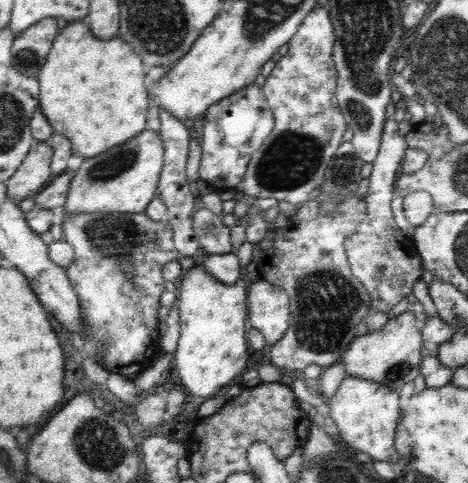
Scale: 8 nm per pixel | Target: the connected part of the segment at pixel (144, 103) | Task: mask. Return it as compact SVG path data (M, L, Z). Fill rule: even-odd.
M78 20L68 25L55 40L54 48L49 54L48 64L40 73L42 85L41 108L50 118L52 126L58 132L68 136L74 144L73 152L78 157L92 159L100 154L131 142L148 131L148 112L154 104L151 89L148 86L146 63L143 55L136 54L134 48L124 40L98 40L99 36L89 22Z

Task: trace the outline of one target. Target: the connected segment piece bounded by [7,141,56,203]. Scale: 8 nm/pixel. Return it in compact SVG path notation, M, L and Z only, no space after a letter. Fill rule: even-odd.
M38 141L19 173L7 183L12 200L17 203L28 200L32 194L40 195L56 176L52 171L55 150Z

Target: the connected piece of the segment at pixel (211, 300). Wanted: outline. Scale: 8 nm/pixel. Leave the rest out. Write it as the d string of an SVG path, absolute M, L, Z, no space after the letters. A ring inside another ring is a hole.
M203 255L196 258L195 266L179 282L176 302L181 310L182 336L172 367L192 396L208 399L230 384L250 358L246 342L249 310L246 310L246 292L242 292L246 280L232 286L221 284L203 270L201 259Z

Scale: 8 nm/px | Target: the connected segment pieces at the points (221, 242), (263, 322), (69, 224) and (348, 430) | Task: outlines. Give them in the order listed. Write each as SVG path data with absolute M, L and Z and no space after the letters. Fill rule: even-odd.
M202 206L197 209L192 228L193 225L194 234L200 243L203 255L232 253L230 227L224 223L215 223L213 220L210 223L209 214L203 211Z
M263 279L249 283L248 306L252 326L263 334L266 345L276 344L288 330L290 322L287 292Z
M65 214L63 239L71 242L76 249L76 260L67 270L87 315L88 331L80 344L84 355L89 355L106 366L110 372L118 372L128 378L138 378L142 372L152 368L161 358L163 346L160 346L160 320L162 296L168 290L168 280L164 278L164 268L170 262L182 260L184 254L175 243L175 230L168 221L157 221L148 214ZM110 344L100 359L100 346Z
M345 376L336 393L328 400L330 415L338 425L338 432L345 446L368 454L374 461L401 462L402 458L394 447L394 434L401 419L398 402L399 392L362 378Z

